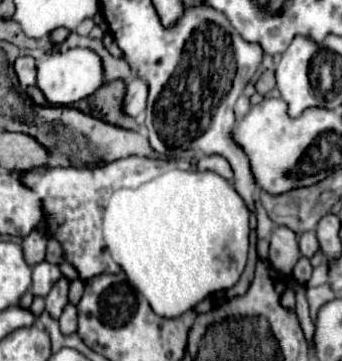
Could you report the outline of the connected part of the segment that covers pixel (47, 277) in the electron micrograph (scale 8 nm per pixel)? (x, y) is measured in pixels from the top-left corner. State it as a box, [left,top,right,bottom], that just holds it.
[32,261,62,297]

